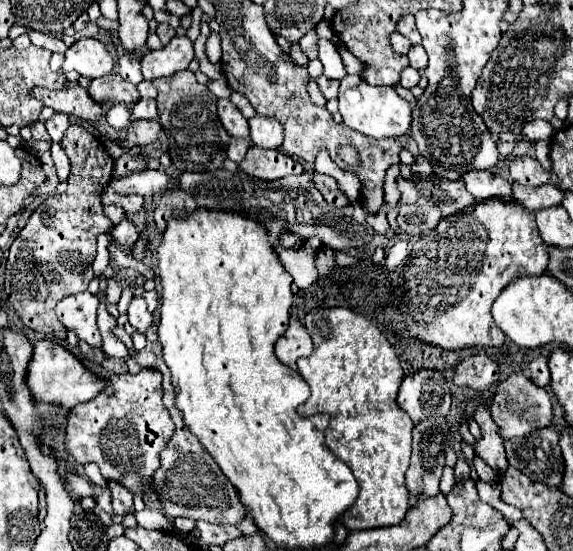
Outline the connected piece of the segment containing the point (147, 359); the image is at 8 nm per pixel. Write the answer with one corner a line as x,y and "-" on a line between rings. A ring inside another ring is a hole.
155,323
150,326
150,332
146,332
146,348
140,352
134,352
134,358
138,364
142,364
144,368
156,368
162,372
164,376
164,386
172,386
170,384
170,370
166,368
164,360
162,360
162,346
158,342
157,325

